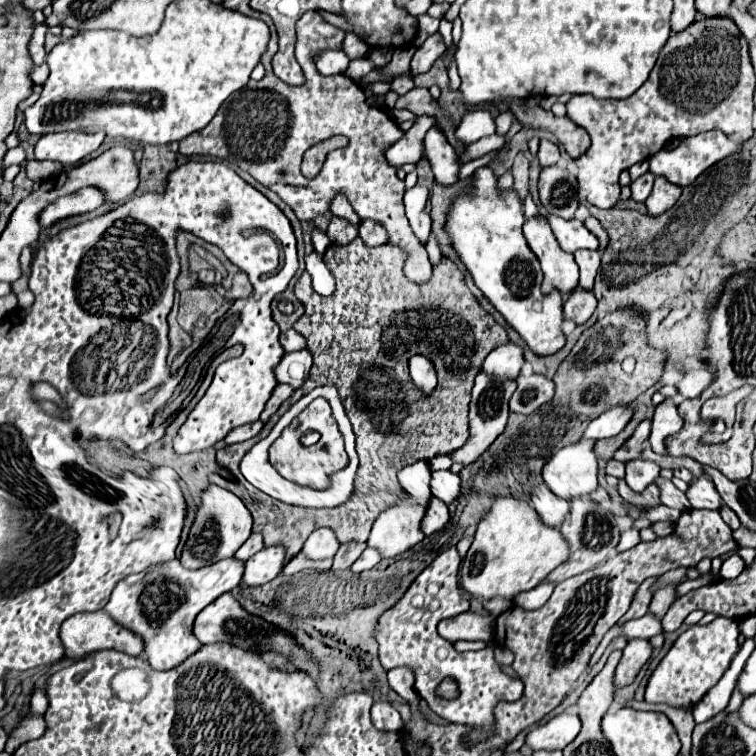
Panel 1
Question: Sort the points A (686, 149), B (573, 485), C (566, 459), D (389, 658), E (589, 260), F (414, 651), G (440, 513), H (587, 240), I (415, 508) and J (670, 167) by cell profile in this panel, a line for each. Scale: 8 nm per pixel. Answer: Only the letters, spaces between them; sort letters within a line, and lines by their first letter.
A J
B C
D F
E
G
H
I

